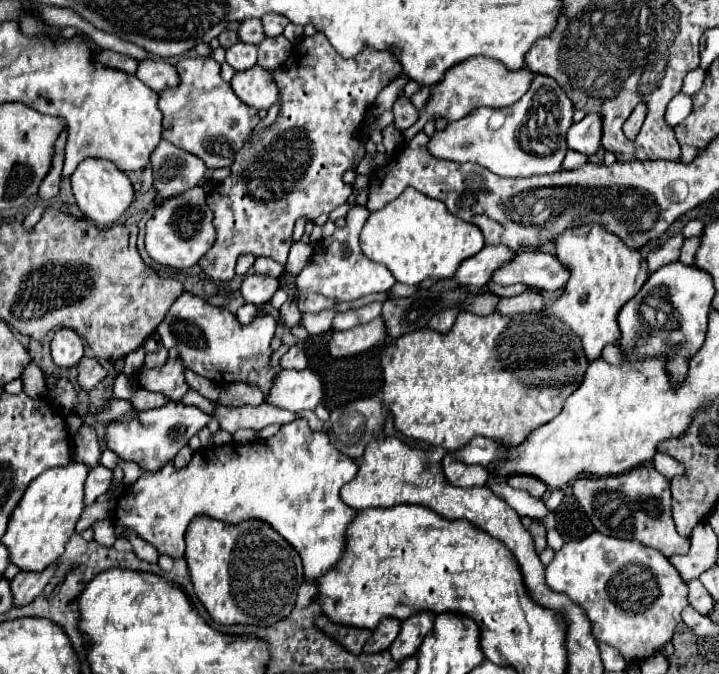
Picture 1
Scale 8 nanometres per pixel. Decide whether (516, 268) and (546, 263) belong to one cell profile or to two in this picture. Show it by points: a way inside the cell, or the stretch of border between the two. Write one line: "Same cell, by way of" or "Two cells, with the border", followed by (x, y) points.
Same cell, by way of (531, 264)

